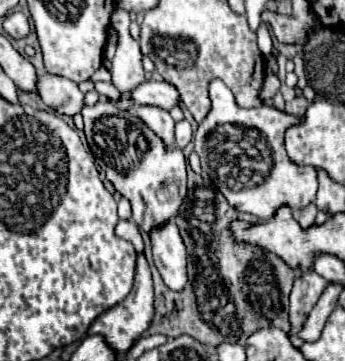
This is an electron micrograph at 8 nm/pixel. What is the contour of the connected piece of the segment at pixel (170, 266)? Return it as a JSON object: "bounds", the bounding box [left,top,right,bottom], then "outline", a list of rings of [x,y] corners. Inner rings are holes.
{"bounds":[150,219,188,291],"outline":[[[174,219],[166,221],[162,227],[154,227],[154,231],[150,231],[150,241],[152,241],[154,265],[160,271],[164,283],[170,289],[180,291],[188,281],[186,247],[182,243]]]}

